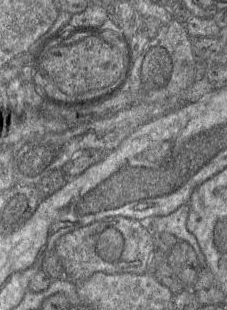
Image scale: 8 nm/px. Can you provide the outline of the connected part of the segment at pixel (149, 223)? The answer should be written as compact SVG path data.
M184 204L169 215L147 217L140 220L140 222L152 235L153 233L168 232L173 234L179 241L189 243L196 253L201 268L206 267L207 262L197 238L187 229L188 214L189 205Z

